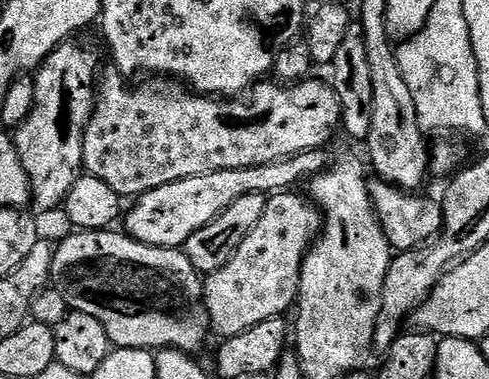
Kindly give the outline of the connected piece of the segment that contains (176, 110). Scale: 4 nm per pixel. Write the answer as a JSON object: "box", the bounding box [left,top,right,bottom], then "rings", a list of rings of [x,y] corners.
{"box":[83,69,341,195],"rings":[[[108,69],[108,73],[106,70],[98,82],[95,110],[85,131],[83,167],[90,176],[105,179],[109,187],[120,191],[128,189],[132,195],[165,187],[181,179],[204,177],[213,171],[261,167],[265,163],[289,159],[298,153],[323,149],[341,125],[341,103],[326,80],[276,83],[263,79],[250,90],[251,105],[246,105],[243,99],[200,95],[175,79],[143,79],[136,89],[130,89],[127,86],[130,84],[118,69]]]}

